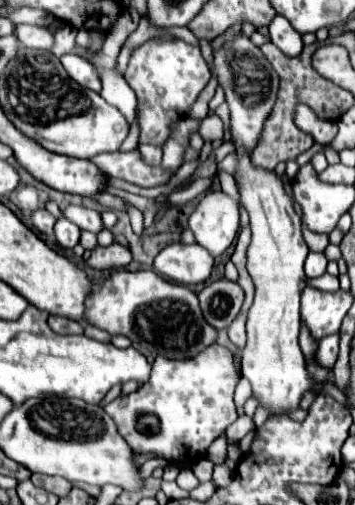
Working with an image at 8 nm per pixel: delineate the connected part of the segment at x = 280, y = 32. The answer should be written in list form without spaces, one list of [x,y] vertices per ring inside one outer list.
[[[276,16],[270,22],[270,38],[272,42],[286,54],[298,56],[302,52],[302,36],[292,28],[292,24],[284,16]]]

